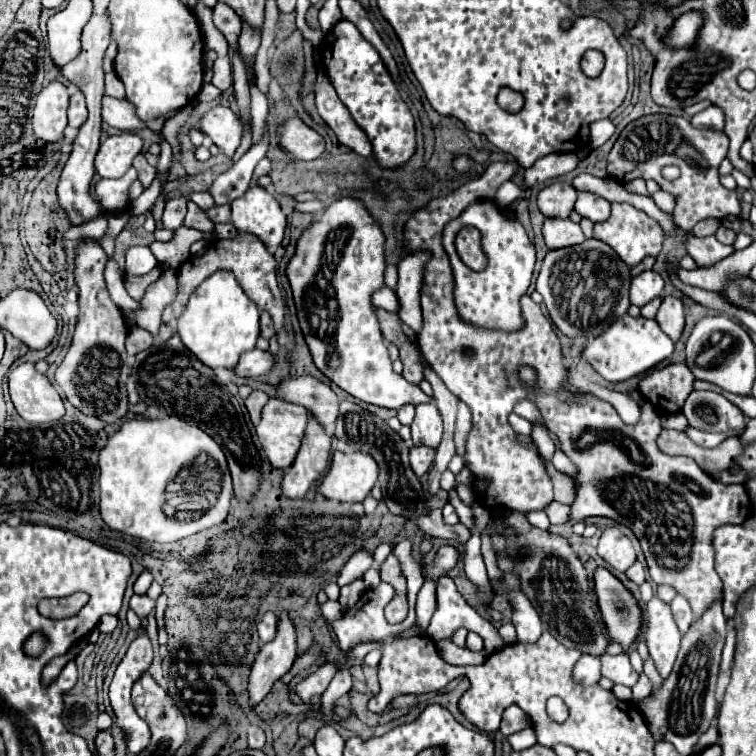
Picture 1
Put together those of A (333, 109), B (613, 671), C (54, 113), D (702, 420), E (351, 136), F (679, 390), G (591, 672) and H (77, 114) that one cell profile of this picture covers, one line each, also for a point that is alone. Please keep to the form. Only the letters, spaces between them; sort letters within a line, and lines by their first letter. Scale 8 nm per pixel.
A E
B
C
D
F
G
H

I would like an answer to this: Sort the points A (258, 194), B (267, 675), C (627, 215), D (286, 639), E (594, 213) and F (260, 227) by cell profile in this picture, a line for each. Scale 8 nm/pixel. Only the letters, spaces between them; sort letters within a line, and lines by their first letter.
A F
B D
C
E

